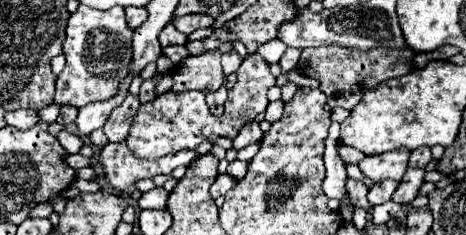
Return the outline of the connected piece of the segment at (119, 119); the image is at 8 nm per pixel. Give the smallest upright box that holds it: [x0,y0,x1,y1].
[103,96,139,142]

